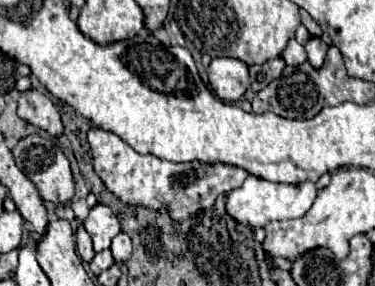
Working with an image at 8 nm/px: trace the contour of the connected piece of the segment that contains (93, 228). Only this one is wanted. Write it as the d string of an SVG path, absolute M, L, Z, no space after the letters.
M98 203L90 209L90 215L84 221L84 227L92 237L94 251L108 249L112 239L120 233L120 223L118 223L116 215L110 211L110 207L106 207L102 203Z

